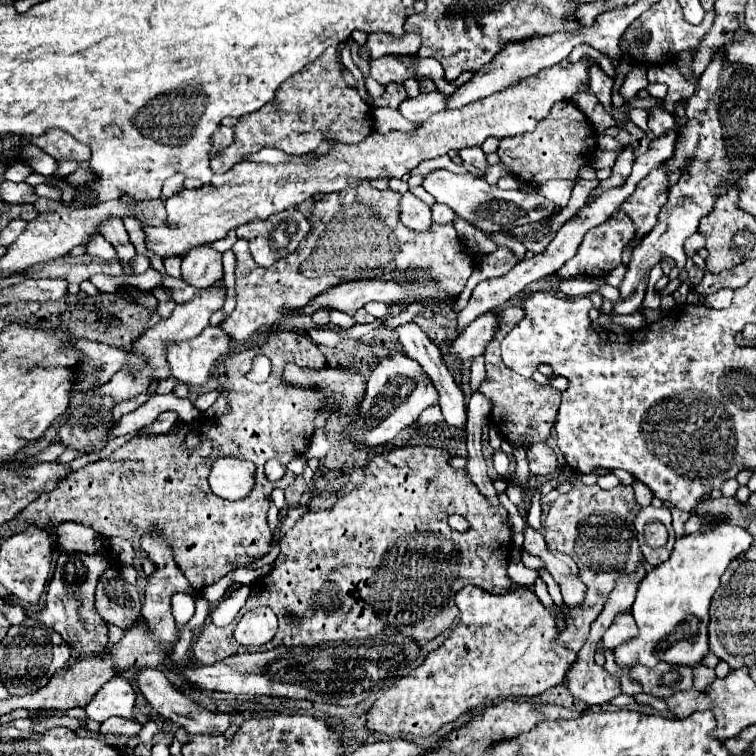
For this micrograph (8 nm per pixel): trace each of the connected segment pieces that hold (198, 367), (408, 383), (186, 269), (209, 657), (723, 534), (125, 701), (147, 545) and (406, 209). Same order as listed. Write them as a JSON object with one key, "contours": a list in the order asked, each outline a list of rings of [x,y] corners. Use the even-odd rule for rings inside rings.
{"contours":[[[[206,326],[200,336],[170,346],[172,376],[186,384],[204,384],[220,358],[230,354],[230,338],[222,328]]],[[[394,354],[384,358],[370,374],[370,386],[360,408],[360,416],[354,416],[348,426],[344,426],[342,446],[356,446],[362,442],[366,448],[390,444],[402,428],[408,428],[416,422],[422,410],[438,402],[438,392],[422,366],[408,356]]],[[[208,244],[194,246],[192,250],[186,252],[182,260],[182,278],[184,282],[206,288],[222,280],[224,270],[222,270],[222,252],[214,250]]],[[[212,622],[204,624],[200,628],[200,632],[196,634],[194,644],[192,644],[194,658],[198,662],[202,662],[202,664],[214,664],[214,662],[218,662],[218,660],[222,660],[226,656],[240,654],[242,648],[234,642],[232,628],[234,628],[234,624],[224,626],[224,628],[214,626]]],[[[728,522],[708,524],[704,530],[678,538],[670,558],[654,566],[642,578],[632,604],[638,636],[614,650],[616,662],[622,666],[654,666],[658,660],[666,660],[672,664],[698,666],[708,652],[708,608],[720,586],[720,576],[734,558],[750,548],[750,544],[752,534]],[[662,644],[666,644],[666,648],[662,648]]],[[[116,676],[110,682],[106,682],[92,702],[86,706],[86,716],[98,722],[104,722],[110,716],[122,716],[122,718],[134,718],[132,708],[136,702],[136,688],[128,678]]],[[[146,534],[146,538],[140,538],[140,546],[148,554],[148,558],[156,564],[156,572],[148,578],[146,600],[144,600],[144,606],[142,606],[142,616],[144,616],[150,632],[154,634],[154,638],[158,638],[160,642],[166,642],[166,644],[174,644],[176,638],[178,638],[178,632],[176,632],[176,626],[174,626],[170,598],[178,590],[186,590],[188,580],[178,570],[178,566],[174,562],[174,556],[170,554],[170,542],[166,542],[166,538],[154,538],[154,534]]],[[[406,192],[400,200],[400,222],[412,232],[426,232],[432,226],[430,208],[420,202],[414,194]]]]}

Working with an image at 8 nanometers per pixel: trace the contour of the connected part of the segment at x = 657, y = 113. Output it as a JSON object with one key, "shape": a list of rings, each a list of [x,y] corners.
{"shape":[[[656,106],[656,108],[650,108],[650,118],[648,118],[648,128],[654,132],[654,136],[662,136],[666,134],[666,130],[674,128],[676,122],[674,122],[674,116],[664,110],[664,106]]]}

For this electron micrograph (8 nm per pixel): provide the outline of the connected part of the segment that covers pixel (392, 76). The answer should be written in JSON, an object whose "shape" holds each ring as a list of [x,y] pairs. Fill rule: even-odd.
{"shape":[[[384,56],[384,58],[372,60],[370,62],[370,74],[382,86],[386,86],[390,82],[402,84],[406,78],[412,78],[412,72],[406,70],[406,66],[396,56]]]}

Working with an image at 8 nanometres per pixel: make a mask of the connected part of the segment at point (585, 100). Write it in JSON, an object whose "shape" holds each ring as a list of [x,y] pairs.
{"shape":[[[590,92],[576,94],[576,96],[572,98],[572,102],[574,102],[574,104],[578,104],[578,108],[580,108],[586,116],[590,116],[590,114],[592,114],[592,110],[594,110],[594,106],[596,106],[596,98],[594,98]]]}

